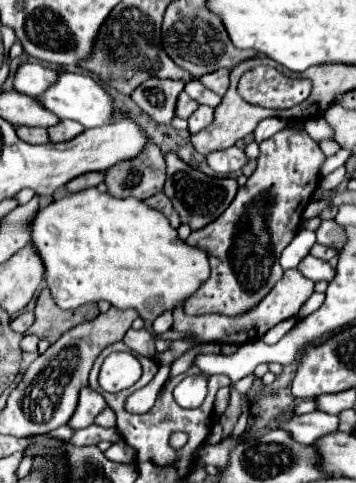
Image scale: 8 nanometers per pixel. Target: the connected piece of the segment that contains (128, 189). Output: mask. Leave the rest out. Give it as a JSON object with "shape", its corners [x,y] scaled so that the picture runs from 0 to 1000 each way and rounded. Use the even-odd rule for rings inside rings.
{"shape":[[[416,290],[399,319],[371,331],[343,331],[292,356],[292,381],[303,398],[326,410],[376,406],[410,414],[455,398],[466,373],[461,319],[449,306]]]}

